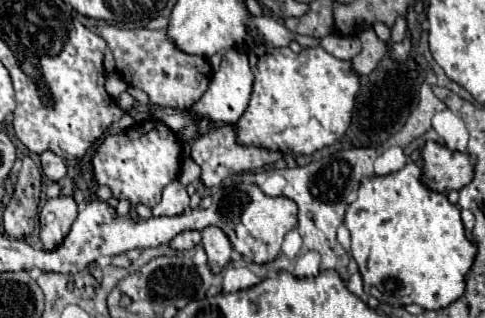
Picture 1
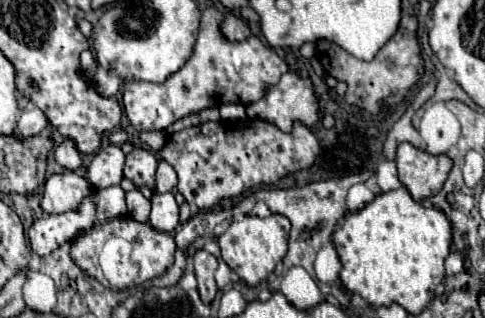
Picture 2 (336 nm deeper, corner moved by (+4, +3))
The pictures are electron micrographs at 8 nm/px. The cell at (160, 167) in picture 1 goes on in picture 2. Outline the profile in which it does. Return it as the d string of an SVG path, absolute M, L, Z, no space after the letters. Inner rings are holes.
M135 148L131 154L125 158L125 178L129 178L137 188L147 186L155 190L155 172L157 172L157 156L151 150L145 148Z

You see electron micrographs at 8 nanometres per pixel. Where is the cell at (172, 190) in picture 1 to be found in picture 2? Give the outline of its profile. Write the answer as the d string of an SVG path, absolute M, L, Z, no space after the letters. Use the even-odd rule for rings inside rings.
M171 192L153 194L151 198L151 216L149 224L161 232L173 232L179 226L179 206Z

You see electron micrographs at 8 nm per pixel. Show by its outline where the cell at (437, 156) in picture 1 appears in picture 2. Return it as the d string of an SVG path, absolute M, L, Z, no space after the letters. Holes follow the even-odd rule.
M407 142L397 148L399 180L417 202L441 192L451 166L453 162L447 154L433 156Z

